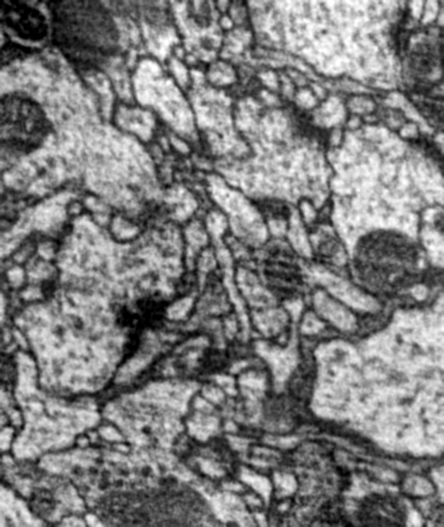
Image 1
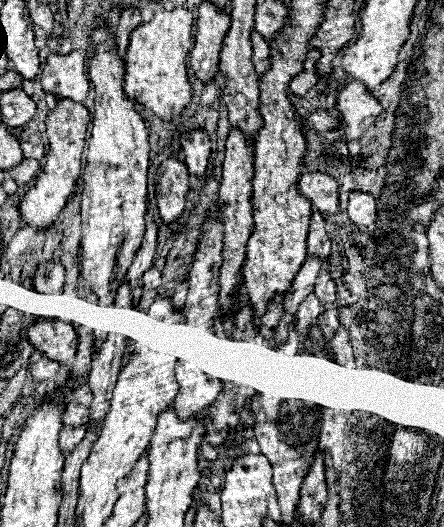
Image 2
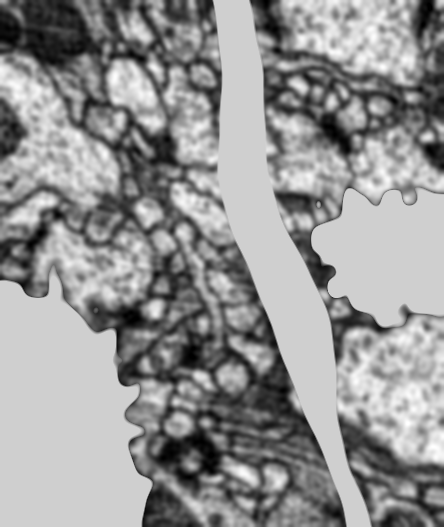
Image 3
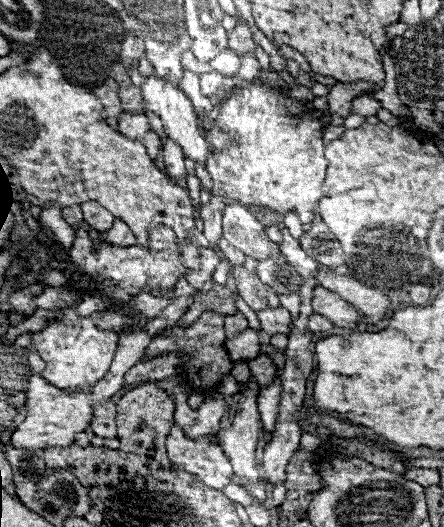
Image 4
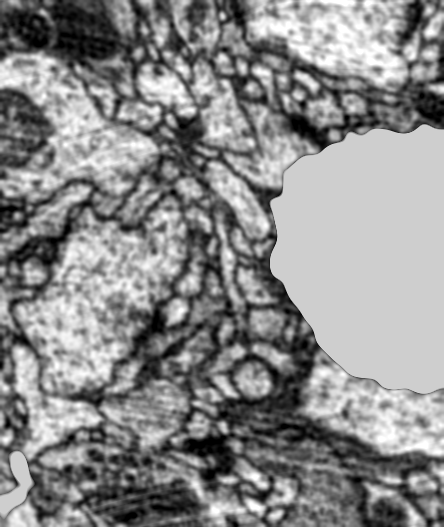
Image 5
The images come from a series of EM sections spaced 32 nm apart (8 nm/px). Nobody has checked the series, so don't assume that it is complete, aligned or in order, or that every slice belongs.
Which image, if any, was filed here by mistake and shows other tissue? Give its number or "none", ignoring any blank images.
2

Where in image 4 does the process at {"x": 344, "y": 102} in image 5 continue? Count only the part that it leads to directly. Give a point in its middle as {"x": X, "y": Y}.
{"x": 365, "y": 105}

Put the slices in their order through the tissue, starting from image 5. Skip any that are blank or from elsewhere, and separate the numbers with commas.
5, 3, 1, 4

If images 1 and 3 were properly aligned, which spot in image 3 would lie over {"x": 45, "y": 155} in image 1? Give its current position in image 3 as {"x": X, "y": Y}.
{"x": 17, "y": 164}

